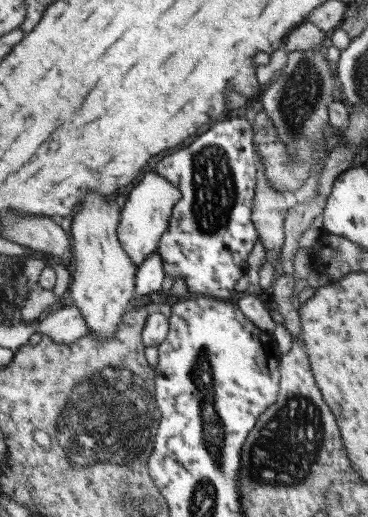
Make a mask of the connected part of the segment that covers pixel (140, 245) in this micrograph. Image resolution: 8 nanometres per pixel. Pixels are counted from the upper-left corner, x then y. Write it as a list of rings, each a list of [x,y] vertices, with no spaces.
[[[154,169],[143,174],[143,178],[136,181],[125,193],[127,199],[121,208],[117,236],[121,247],[126,250],[137,270],[149,256],[157,252],[159,238],[167,230],[173,205],[179,201],[182,194],[169,180],[161,178]]]

